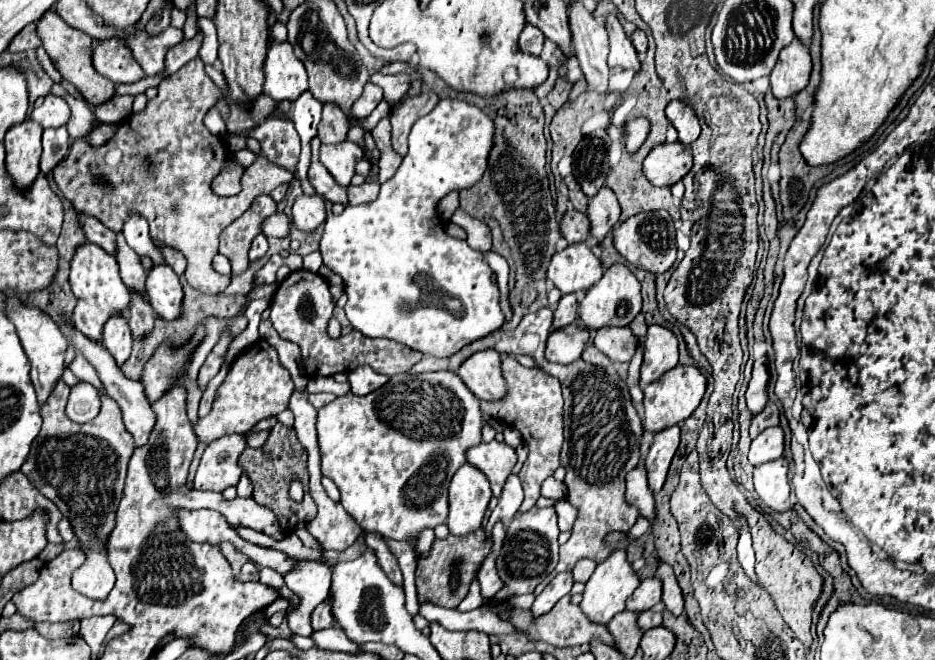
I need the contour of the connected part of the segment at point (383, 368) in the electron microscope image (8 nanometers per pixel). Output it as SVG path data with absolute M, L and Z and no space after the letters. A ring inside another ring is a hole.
M305 269L293 271L283 283L279 283L275 291L275 299L271 301L269 321L273 329L279 333L279 337L299 345L301 359L303 359L303 371L305 375L309 375L309 379L311 377L333 377L335 373L349 373L357 369L359 365L369 365L377 373L391 377L397 373L407 373L415 363L421 361L423 357L421 353L403 349L403 345L395 345L395 341L363 337L359 331L351 331L349 335L331 339L327 333L331 311L333 311L333 301L331 301L329 285L325 283L321 275L315 275Z

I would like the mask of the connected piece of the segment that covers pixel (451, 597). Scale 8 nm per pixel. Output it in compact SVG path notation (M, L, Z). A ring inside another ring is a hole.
M481 527L479 531L475 531L475 533L471 533L471 535L463 535L463 537L449 535L449 537L445 537L445 539L435 539L429 555L417 561L415 585L417 585L417 599L419 599L419 603L433 603L433 605L449 607L449 609L457 607L457 605L465 599L473 577L477 575L477 571L481 569L485 557L487 557L489 551L491 551L491 545L493 545L493 541L491 541L491 537L485 533L485 527ZM455 559L461 559L461 575L459 575L459 589L457 589L457 591L451 591L449 573L451 573L451 563L453 563Z

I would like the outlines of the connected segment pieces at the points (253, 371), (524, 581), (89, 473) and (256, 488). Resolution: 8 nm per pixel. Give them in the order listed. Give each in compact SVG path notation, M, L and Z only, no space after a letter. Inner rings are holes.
M259 339L255 341L255 345L251 345L233 361L225 381L219 385L215 393L211 413L199 419L193 425L193 431L197 439L203 443L211 443L231 433L249 433L261 419L275 417L281 411L285 411L293 389L295 389L293 379L289 371L281 365L275 349L267 341Z
M533 507L527 513L515 515L513 521L509 523L503 547L495 559L497 573L505 585L501 587L501 591L495 593L493 601L505 603L515 595L533 593L535 585L539 585L543 577L547 577L549 571L553 571L557 565L559 559L557 537L559 537L559 527L557 527L557 513L553 507L545 507L545 509Z
M61 380L47 405L41 407L43 427L39 437L33 441L31 453L21 471L47 499L59 507L63 517L69 519L79 541L77 549L81 549L87 557L85 563L73 573L73 589L85 597L103 599L115 585L115 573L107 561L107 539L115 527L115 513L123 495L127 463L135 451L135 443L123 425L119 405L111 397L101 395L103 405L99 417L79 425L65 413L69 393L70 387Z
M277 423L271 429L271 433L269 433L269 437L267 437L267 441L265 441L263 447L259 447L259 449L249 449L247 447L241 453L241 457L239 457L241 467L247 469L249 479L253 481L253 499L257 503L269 507L277 515L277 519L279 519L279 523L281 523L281 527L283 527L285 533L291 533L297 521L305 521L307 523L317 513L317 505L315 505L315 501L311 499L311 495L307 491L309 475L307 475L307 469L305 469L305 461L301 461L301 457L297 453L303 453L303 445L299 443L295 429L293 427L285 427L283 423ZM283 479L299 479L303 483L305 497L303 497L301 503L295 503L295 501L291 501L287 497L289 495L289 483L283 481ZM287 519L289 519L289 529L287 529Z

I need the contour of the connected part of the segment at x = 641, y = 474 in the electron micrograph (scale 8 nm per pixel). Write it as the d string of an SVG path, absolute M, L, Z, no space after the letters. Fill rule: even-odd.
M639 465L637 469L633 469L627 475L627 503L635 505L639 509L639 515L647 517L647 519L655 519L655 501L653 501L653 493L647 487L647 473L645 467Z

